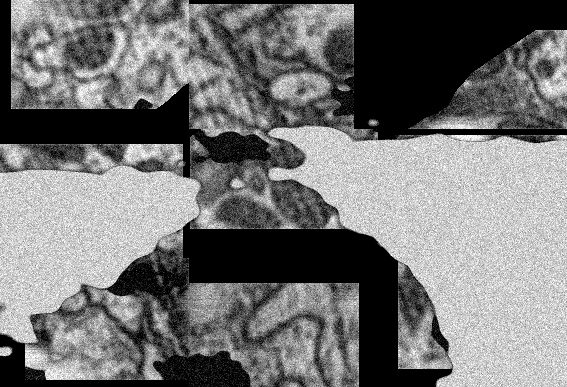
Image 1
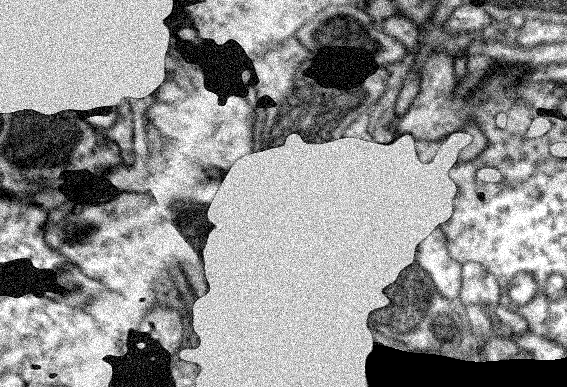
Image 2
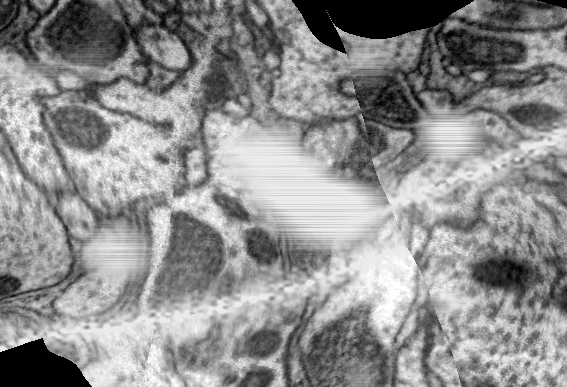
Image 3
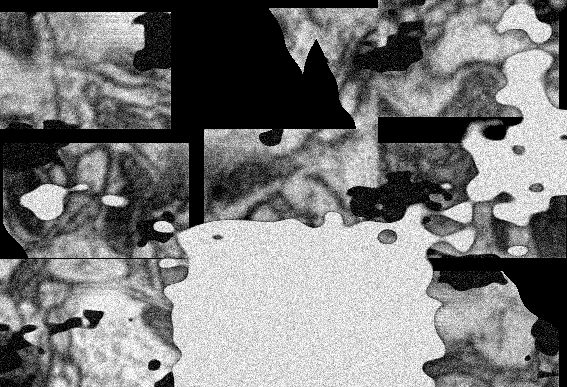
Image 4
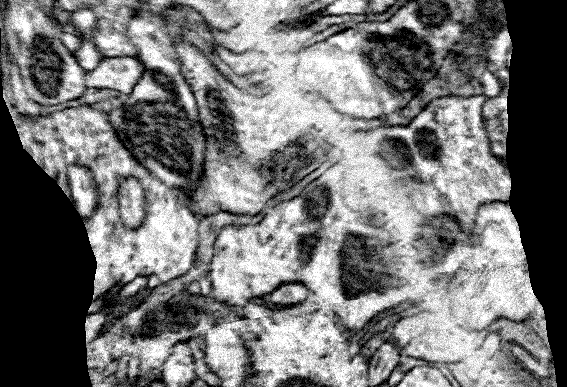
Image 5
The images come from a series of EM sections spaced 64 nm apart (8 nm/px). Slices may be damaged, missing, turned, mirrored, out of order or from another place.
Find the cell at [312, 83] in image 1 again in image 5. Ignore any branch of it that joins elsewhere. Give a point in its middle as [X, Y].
[178, 373]

